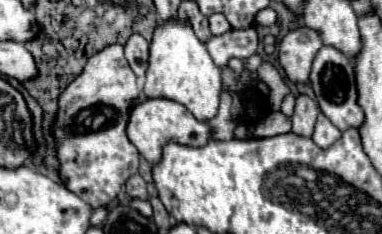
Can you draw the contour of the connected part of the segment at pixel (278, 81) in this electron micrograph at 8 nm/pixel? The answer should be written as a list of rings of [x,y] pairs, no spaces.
[[[262,63],[260,69],[258,69],[258,77],[260,81],[264,81],[268,87],[270,87],[270,95],[268,95],[268,101],[272,105],[274,111],[280,109],[280,103],[284,99],[284,95],[288,95],[288,87],[286,87],[286,81],[284,77],[270,65],[270,63]]]

